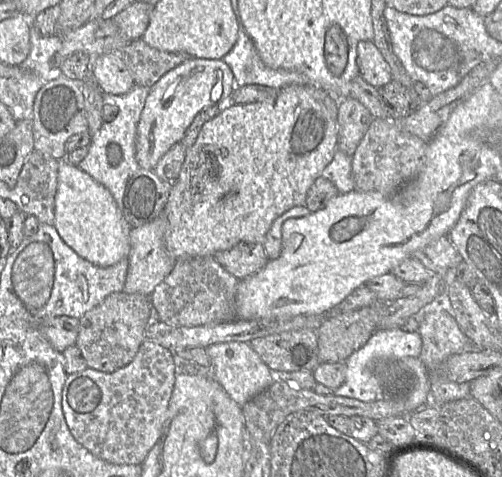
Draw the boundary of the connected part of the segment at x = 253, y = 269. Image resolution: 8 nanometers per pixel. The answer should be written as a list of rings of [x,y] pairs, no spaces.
[[[239,243],[228,250],[216,252],[214,257],[238,280],[258,272],[269,260],[261,243]]]

